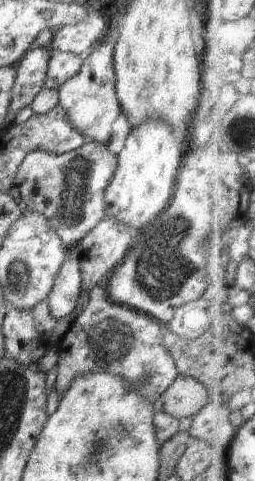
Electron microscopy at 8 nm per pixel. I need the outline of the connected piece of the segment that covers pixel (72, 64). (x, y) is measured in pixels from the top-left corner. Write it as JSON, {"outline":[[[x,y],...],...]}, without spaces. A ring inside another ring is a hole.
{"outline":[[[51,50],[43,88],[57,91],[70,77],[78,73],[82,63],[83,57],[74,53]]]}

